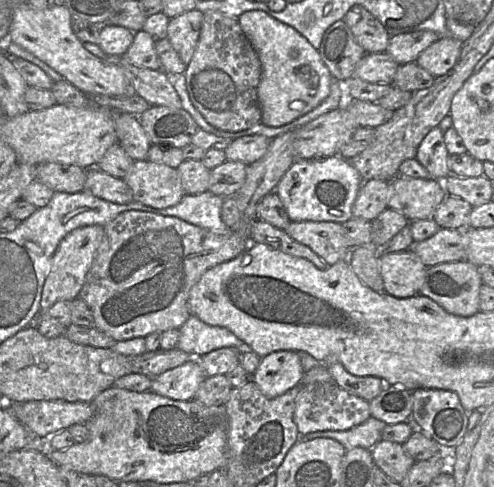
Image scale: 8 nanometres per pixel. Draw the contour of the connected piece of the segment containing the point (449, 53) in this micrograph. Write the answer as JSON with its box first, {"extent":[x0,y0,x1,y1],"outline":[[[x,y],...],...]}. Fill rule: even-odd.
{"extent":[417,34,463,77],"outline":[[[447,34],[431,43],[418,56],[417,64],[435,77],[447,73],[458,61],[463,42]]]}

